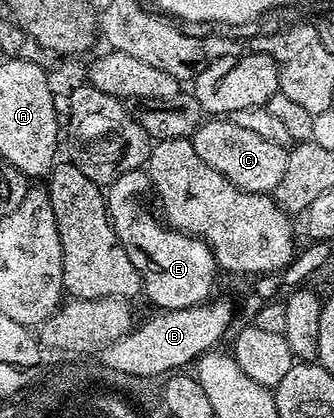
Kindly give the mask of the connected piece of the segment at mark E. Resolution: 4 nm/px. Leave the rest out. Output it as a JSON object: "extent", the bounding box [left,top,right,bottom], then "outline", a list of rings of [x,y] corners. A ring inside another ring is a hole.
{"extent":[107,168,219,311],"outline":[[[136,168],[123,174],[114,184],[108,185],[107,203],[109,217],[117,241],[127,250],[131,266],[139,270],[144,295],[157,310],[179,311],[204,304],[210,299],[213,279],[219,276],[213,249],[199,236],[191,236],[166,226],[141,205],[141,195],[149,192],[151,183],[142,169]]]}

